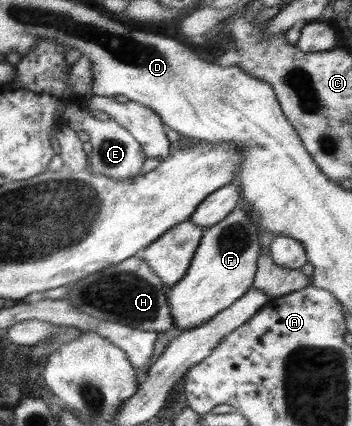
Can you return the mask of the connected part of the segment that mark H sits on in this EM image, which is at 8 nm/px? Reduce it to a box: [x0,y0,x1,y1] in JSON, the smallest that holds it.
[67,256,172,332]

